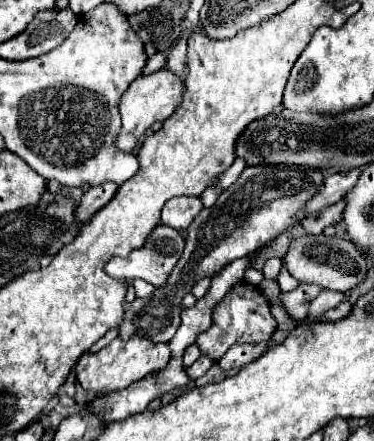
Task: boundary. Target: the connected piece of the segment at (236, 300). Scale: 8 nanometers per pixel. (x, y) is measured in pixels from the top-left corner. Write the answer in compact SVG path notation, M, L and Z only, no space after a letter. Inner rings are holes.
M239 281L213 307L213 325L199 335L197 347L201 349L201 353L211 357L213 361L219 361L231 345L235 345L235 343L255 345L255 343L261 343L261 341L269 341L271 335L275 333L275 329L277 329L277 321L271 315L269 301L261 293L261 289L257 285L249 285L245 281Z

